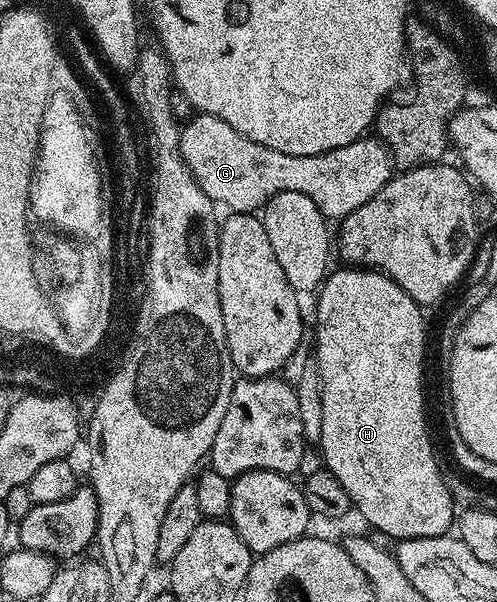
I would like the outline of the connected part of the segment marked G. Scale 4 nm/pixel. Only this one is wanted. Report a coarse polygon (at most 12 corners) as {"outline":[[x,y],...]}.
{"outline":[[211,114],[182,126],[190,177],[227,211],[300,192],[327,220],[368,204],[396,173],[363,136],[288,156]]}

